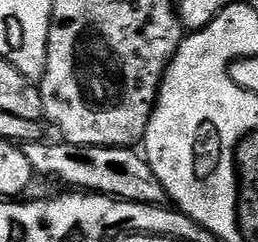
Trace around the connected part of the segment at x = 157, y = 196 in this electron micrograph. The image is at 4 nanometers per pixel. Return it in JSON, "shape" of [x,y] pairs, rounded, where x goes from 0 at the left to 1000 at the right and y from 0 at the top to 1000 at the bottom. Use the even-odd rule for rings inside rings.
{"shape":[[[221,579],[209,603],[174,599],[171,583],[151,583],[116,587],[93,607],[105,661],[120,661],[128,682],[132,723],[225,736],[267,764],[256,773],[295,777],[314,793],[426,802],[434,818],[473,818],[496,835],[643,847],[647,806],[632,760],[527,616],[461,603],[283,603],[248,579]]]}

